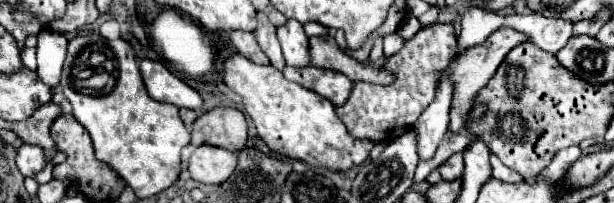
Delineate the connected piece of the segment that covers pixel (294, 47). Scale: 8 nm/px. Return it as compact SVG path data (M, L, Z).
M289 19L287 25L277 29L277 37L281 41L281 49L287 65L291 67L307 67L311 63L309 57L309 37L303 31L303 25L295 19Z

